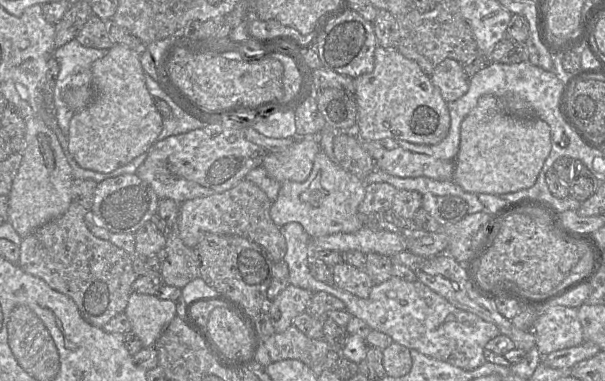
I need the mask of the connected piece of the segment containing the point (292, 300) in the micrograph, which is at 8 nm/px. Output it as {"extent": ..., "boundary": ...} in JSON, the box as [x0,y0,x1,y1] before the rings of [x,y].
{"extent":[269,284,313,333],"boundary":[[[289,284],[273,301],[269,311],[276,333],[286,331],[296,316],[303,313],[313,293]]]}

